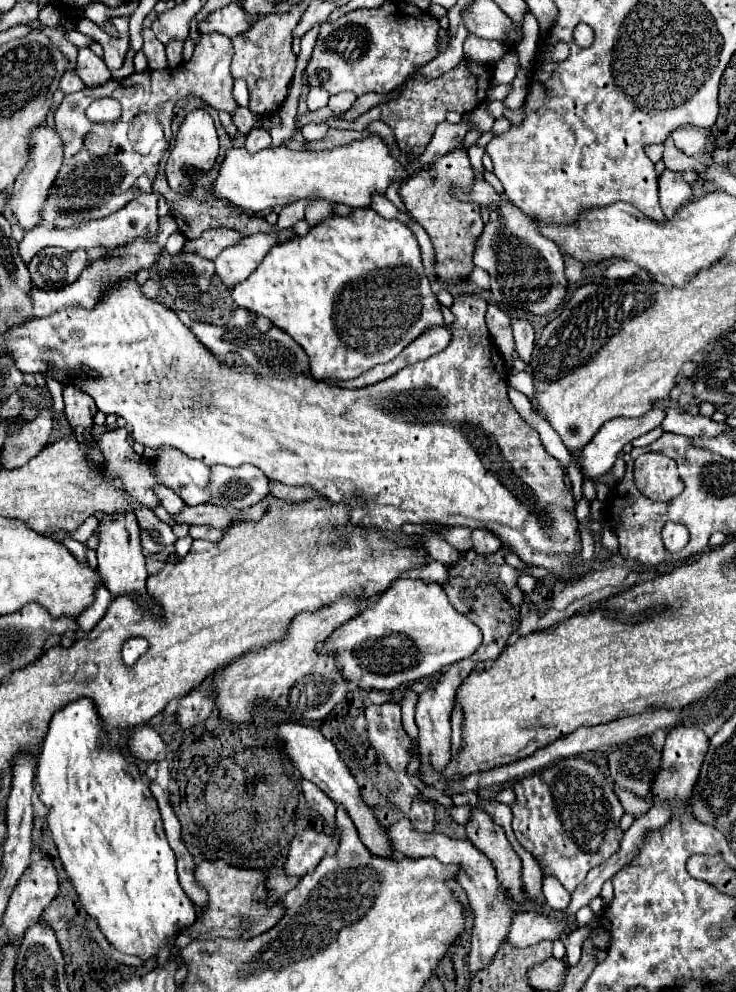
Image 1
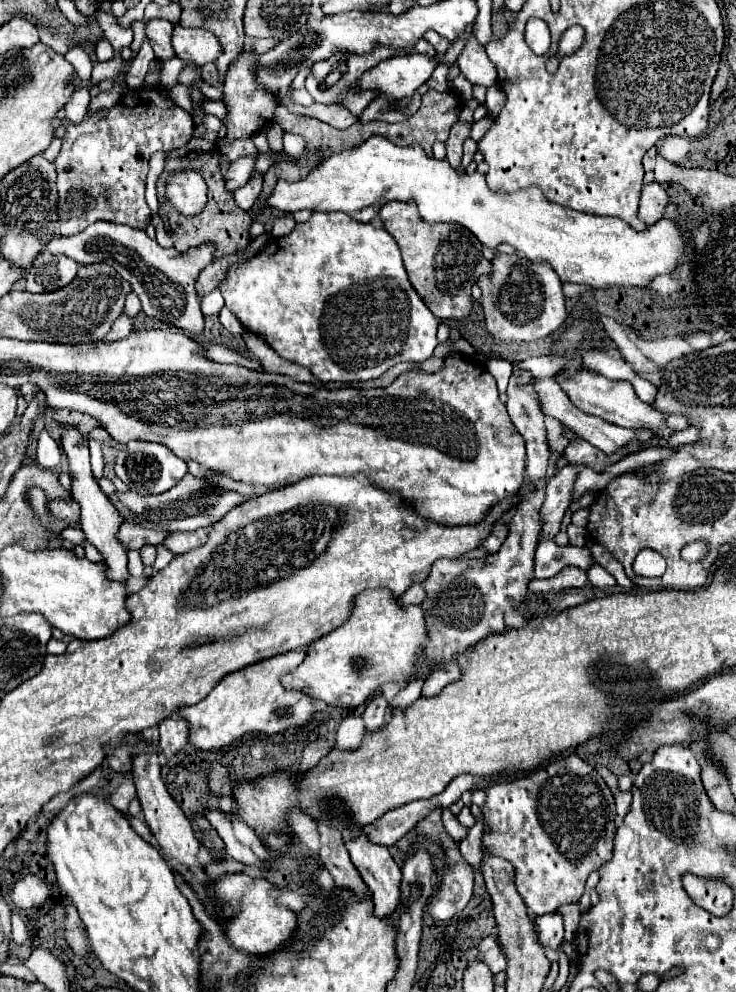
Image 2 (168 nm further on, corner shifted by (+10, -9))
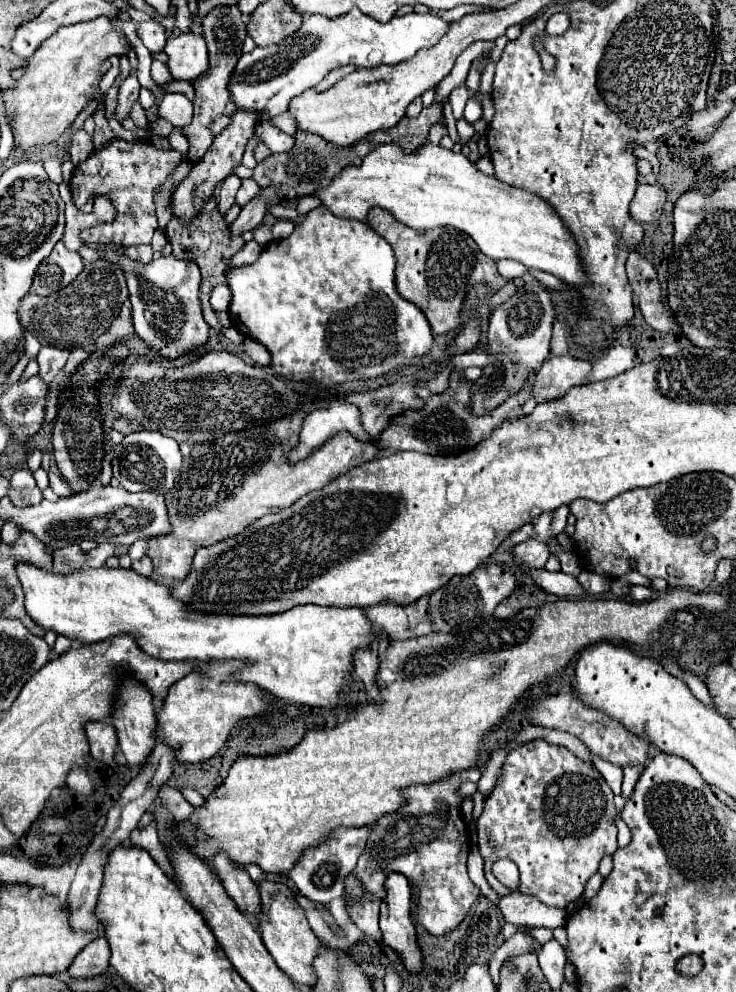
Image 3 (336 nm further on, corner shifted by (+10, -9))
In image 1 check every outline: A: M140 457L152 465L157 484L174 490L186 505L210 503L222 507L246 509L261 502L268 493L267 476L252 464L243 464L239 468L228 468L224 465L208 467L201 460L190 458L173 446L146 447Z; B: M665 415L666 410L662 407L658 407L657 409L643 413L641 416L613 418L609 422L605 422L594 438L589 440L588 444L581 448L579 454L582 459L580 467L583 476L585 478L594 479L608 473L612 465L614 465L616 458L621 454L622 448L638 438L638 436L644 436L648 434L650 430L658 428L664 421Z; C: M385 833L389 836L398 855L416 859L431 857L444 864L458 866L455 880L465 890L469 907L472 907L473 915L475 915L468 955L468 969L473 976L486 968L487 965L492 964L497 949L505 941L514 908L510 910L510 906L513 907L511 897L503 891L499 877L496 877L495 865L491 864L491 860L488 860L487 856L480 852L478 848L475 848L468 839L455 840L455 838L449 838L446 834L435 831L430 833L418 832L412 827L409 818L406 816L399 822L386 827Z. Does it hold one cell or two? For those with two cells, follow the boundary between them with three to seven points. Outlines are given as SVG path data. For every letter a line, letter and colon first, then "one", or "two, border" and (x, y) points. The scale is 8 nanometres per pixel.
A: two, border (211, 467), (207, 484), (210, 491), (209, 502)
B: one
C: one

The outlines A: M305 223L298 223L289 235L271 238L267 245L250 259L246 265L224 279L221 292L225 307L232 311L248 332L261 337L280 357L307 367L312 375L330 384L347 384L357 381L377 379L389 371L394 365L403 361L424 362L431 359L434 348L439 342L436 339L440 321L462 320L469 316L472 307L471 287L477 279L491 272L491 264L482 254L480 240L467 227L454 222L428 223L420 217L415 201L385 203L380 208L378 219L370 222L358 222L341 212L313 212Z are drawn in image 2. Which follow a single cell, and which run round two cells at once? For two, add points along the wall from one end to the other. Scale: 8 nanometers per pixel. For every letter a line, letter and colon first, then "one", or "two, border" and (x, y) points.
A: two, border (377, 220), (395, 240), (411, 285), (427, 308), (440, 320)

